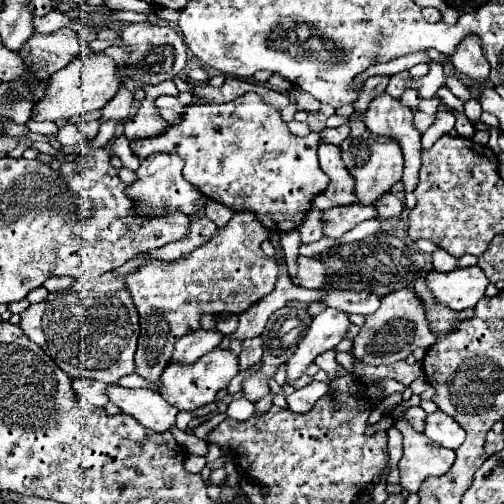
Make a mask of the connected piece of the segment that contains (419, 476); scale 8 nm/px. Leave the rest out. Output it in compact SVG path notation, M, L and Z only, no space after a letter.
M399 418L395 420L395 428L403 434L403 458L399 460L401 486L407 492L417 492L425 478L443 476L455 462L455 452L437 446L427 436L413 430L413 426Z

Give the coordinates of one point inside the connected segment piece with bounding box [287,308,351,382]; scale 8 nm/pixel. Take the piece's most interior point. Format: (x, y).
(328, 329)

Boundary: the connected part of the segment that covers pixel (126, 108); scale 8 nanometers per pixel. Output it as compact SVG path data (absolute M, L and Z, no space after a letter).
M121 86L119 92L115 94L115 98L101 110L99 122L107 122L107 120L121 122L121 120L125 120L131 112L131 104L133 104L133 94L125 86Z

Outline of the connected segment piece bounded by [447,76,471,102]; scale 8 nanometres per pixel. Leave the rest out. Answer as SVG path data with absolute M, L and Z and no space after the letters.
M451 76L451 78L447 78L447 86L449 86L449 90L459 98L459 100L467 100L467 98L471 98L471 94L469 94L469 88L461 82L461 80L457 80L455 76Z

